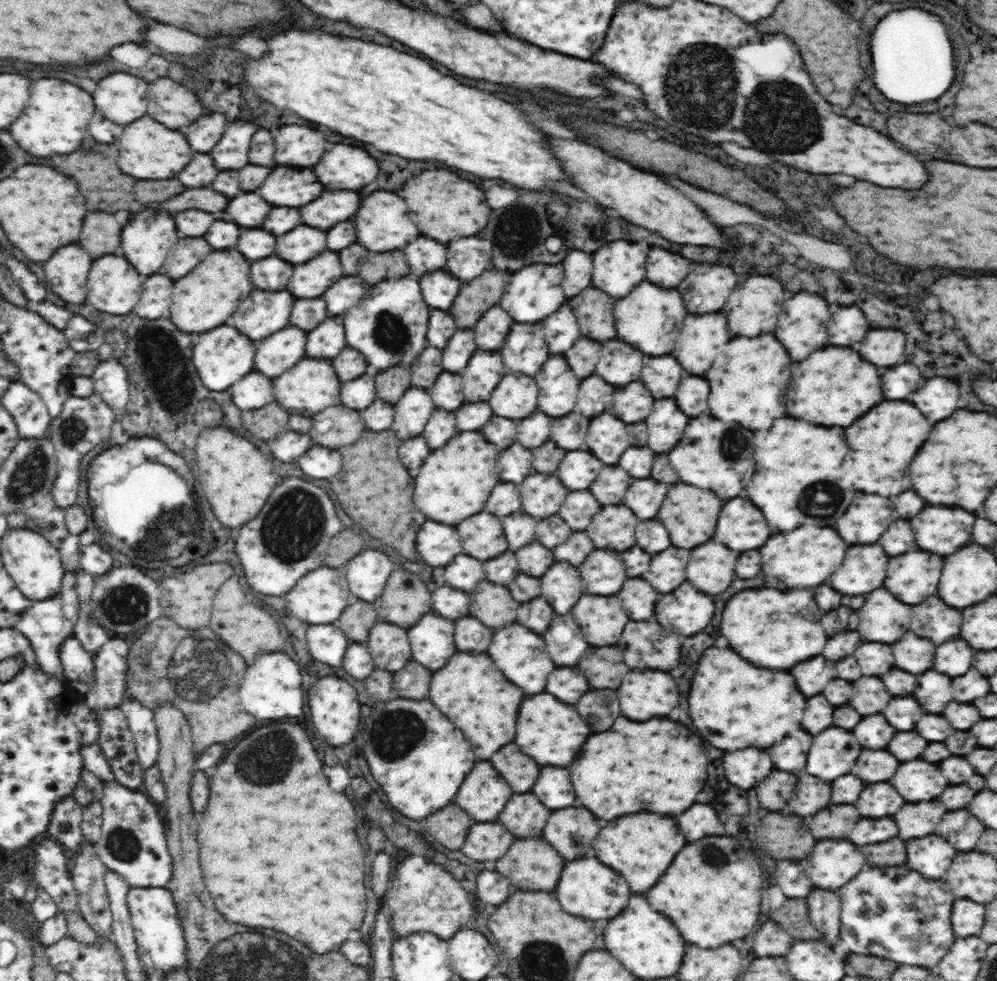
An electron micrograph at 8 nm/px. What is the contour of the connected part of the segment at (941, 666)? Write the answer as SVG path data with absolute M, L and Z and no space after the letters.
M964 640L944 642L936 648L934 670L950 676L966 674L972 666L972 656L974 656L974 650Z

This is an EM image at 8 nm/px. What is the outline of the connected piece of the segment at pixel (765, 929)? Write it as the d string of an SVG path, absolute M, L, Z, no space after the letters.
M766 922L754 934L754 952L762 956L784 956L792 946L792 936L782 930L776 922Z

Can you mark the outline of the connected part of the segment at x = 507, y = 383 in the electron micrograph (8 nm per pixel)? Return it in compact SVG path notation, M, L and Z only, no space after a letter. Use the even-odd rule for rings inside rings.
M504 376L488 400L496 416L526 418L536 410L538 386L528 376Z

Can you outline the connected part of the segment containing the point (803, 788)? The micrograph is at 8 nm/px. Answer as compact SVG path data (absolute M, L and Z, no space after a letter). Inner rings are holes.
M802 776L796 784L796 792L788 800L788 810L798 816L816 814L830 804L830 784L816 776Z

